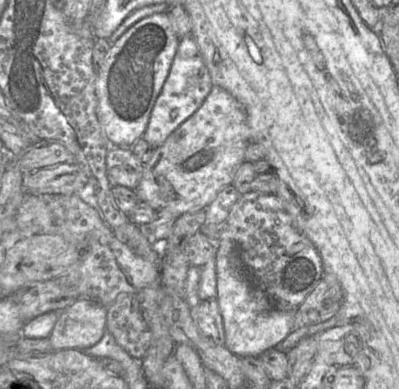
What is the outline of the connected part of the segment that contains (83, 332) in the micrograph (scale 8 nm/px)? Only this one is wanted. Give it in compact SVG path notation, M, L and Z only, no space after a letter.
M80 299L61 311L51 311L59 312L58 320L49 336L53 350L58 351L67 348L82 350L95 345L101 340L106 329L106 311L107 309L105 307L86 299Z

